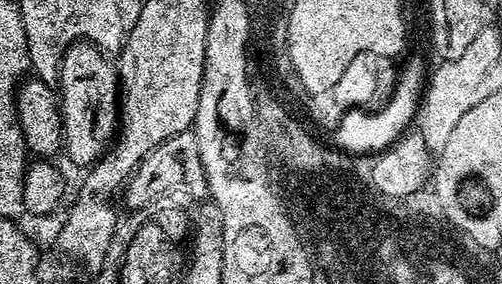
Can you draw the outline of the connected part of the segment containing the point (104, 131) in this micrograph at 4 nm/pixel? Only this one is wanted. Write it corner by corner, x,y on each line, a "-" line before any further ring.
77,44
68,47
59,59
60,98
58,109
62,119
62,150
76,166
91,167
104,153
118,130
118,74
97,47

